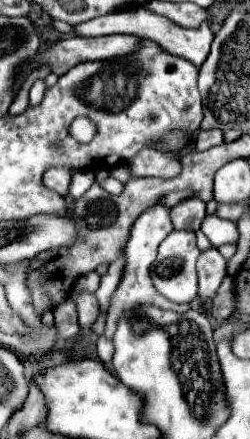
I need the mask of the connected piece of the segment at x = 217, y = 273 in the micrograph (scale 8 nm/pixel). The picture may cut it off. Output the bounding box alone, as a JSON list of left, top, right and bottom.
[197,247,227,303]

